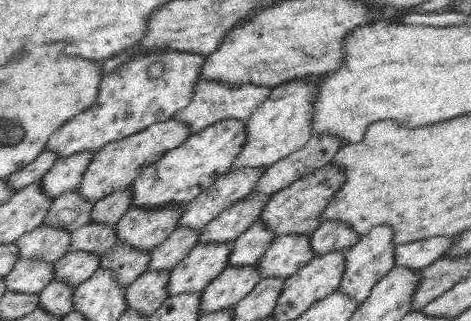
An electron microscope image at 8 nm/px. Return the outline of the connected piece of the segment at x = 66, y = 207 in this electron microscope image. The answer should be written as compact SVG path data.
M75 187L53 200L47 216L43 218L43 225L67 229L71 233L89 223L91 210L93 203L83 199Z

